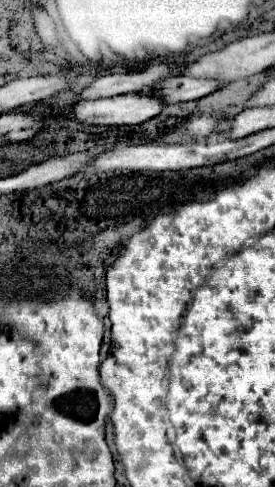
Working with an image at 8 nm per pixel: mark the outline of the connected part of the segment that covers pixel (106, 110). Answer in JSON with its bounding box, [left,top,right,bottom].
[74,94,164,124]

